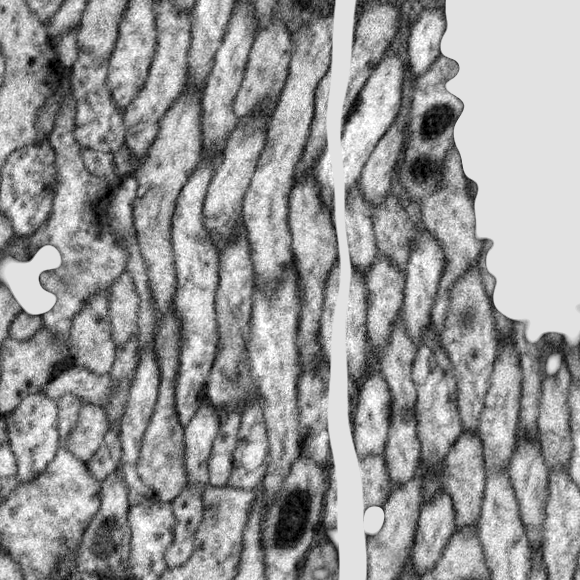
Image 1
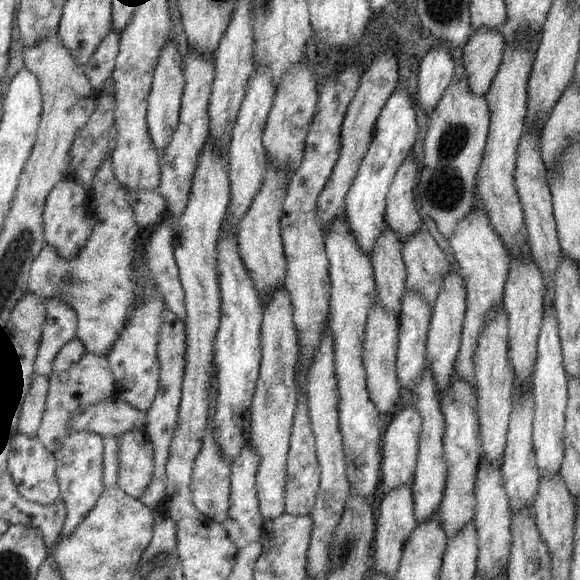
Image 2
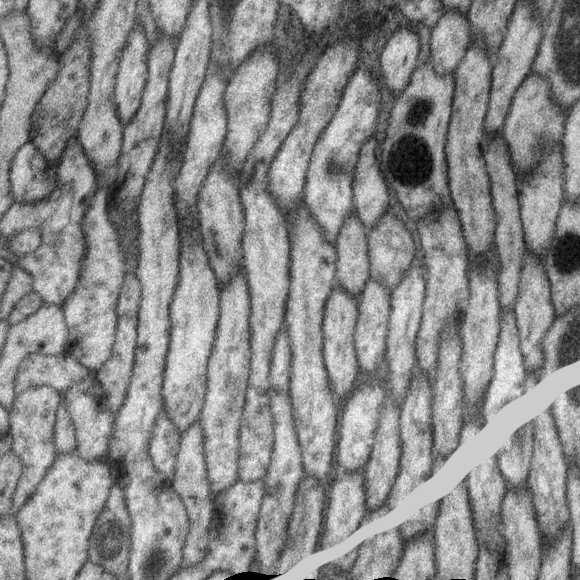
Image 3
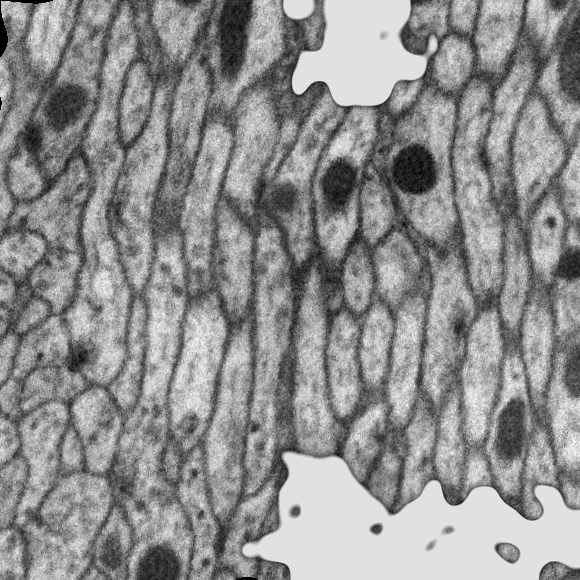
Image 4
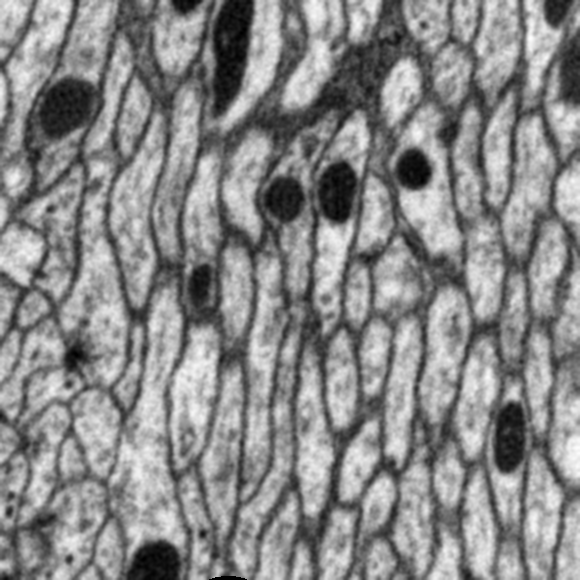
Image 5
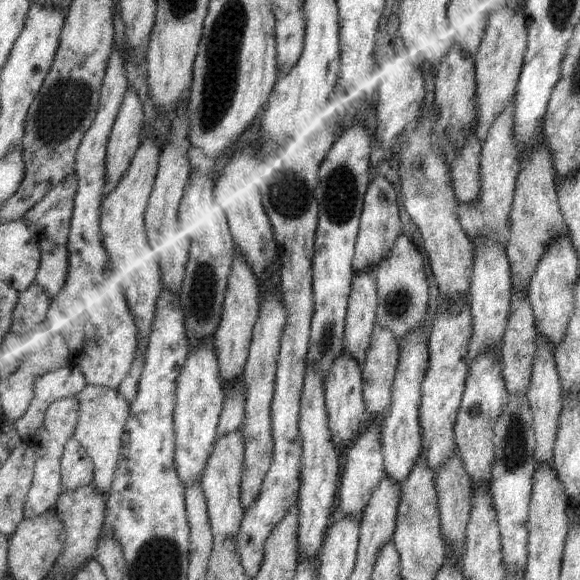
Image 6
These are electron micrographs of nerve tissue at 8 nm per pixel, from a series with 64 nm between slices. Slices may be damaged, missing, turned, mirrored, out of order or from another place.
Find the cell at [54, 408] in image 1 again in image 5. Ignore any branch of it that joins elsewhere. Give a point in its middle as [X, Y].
[42, 442]

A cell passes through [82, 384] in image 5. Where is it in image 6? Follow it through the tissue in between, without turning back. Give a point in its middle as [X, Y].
[70, 381]

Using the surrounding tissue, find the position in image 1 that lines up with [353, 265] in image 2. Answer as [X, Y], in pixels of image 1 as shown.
[316, 242]

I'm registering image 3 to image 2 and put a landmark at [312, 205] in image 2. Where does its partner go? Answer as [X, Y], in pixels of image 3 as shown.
[273, 165]

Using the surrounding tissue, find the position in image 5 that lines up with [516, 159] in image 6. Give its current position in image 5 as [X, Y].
[511, 162]

